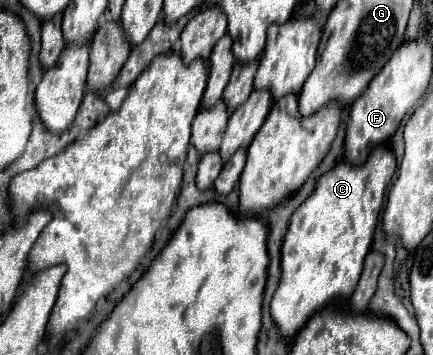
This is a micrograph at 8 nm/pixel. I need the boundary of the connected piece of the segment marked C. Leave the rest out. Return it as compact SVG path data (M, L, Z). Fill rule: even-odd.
M377 146L361 166L353 166L347 160L337 162L317 178L311 196L293 212L281 248L281 282L271 300L271 316L285 338L293 338L333 296L353 294L393 174L393 150Z

